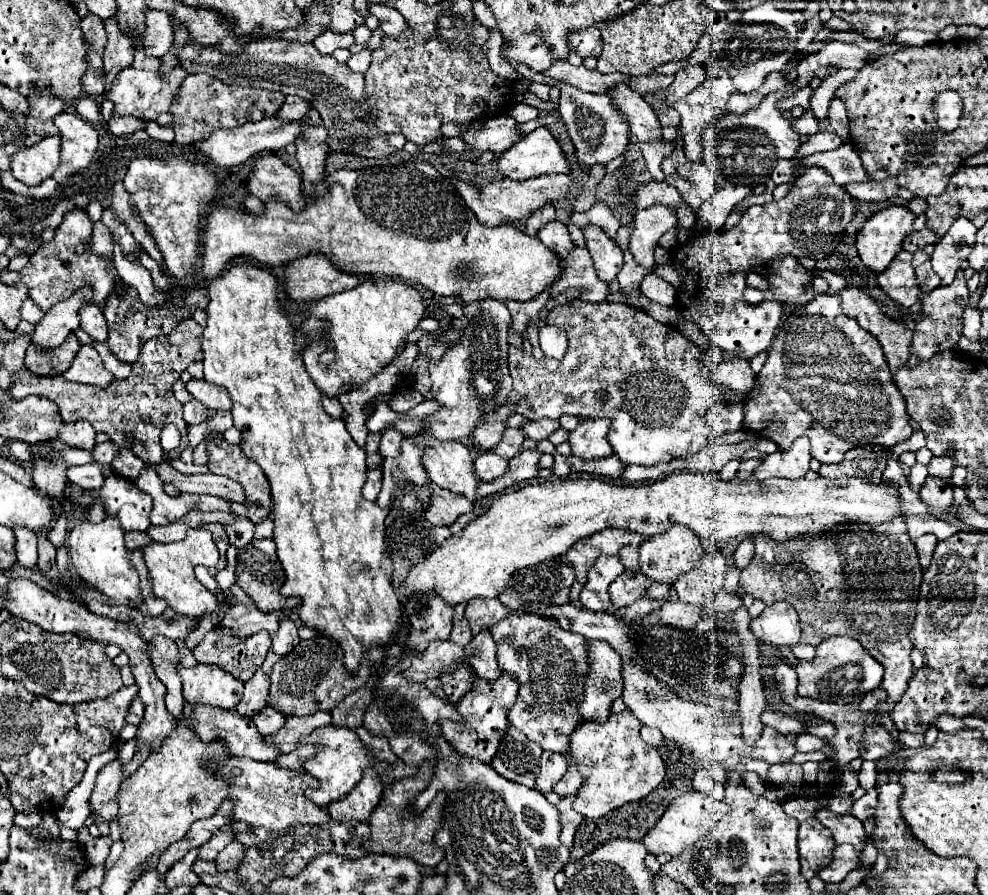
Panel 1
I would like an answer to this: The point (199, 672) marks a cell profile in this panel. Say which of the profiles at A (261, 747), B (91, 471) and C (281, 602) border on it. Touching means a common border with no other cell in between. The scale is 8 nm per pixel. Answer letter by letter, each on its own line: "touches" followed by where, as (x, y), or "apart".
A: touches (210, 705)
B: apart
C: apart

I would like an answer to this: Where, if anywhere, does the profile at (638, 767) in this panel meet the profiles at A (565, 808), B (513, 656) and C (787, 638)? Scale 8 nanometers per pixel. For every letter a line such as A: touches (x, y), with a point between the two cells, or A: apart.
A: touches (575, 809)
B: touches (570, 736)
C: apart

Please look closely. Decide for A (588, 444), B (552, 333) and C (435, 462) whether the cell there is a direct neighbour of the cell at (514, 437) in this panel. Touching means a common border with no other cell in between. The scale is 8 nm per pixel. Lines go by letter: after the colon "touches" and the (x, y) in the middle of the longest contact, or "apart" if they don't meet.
A: apart
B: apart
C: apart

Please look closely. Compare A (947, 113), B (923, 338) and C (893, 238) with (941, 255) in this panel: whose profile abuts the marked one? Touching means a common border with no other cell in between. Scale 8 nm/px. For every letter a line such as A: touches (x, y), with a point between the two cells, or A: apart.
A: apart
B: touches (953, 278)
C: apart

